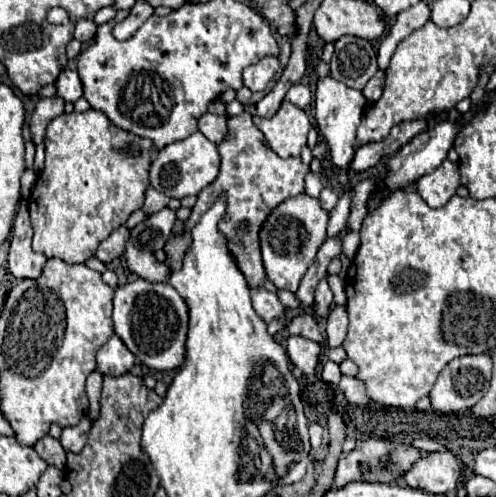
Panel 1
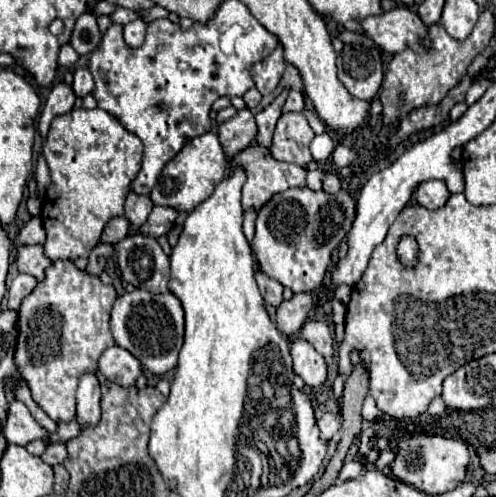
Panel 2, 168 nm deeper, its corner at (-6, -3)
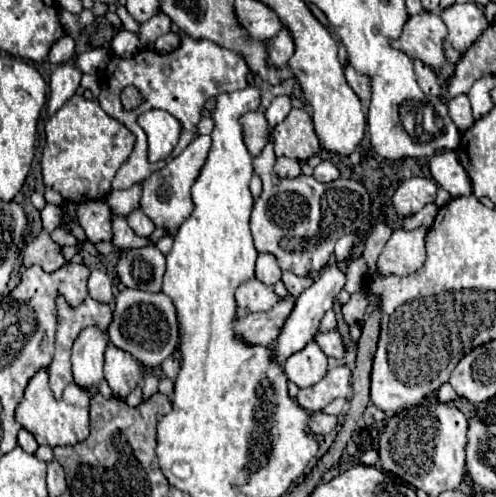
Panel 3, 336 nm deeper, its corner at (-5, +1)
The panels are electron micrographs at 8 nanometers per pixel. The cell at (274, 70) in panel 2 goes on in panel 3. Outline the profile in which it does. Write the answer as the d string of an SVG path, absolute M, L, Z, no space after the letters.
M282 28L270 42L268 42L268 62L272 66L286 66L290 56L294 54L294 40L288 28Z

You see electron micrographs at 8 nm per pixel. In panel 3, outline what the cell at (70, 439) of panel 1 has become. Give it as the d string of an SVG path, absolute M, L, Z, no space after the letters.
M98 326L84 328L72 346L72 376L78 386L84 386L90 392L98 390L98 384L104 380L104 350L108 346L106 330Z

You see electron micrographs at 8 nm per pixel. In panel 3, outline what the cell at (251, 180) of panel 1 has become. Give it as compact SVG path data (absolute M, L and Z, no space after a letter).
M280 156L276 160L274 172L282 178L296 178L296 176L300 176L300 162L292 160L292 158L286 158L286 156Z

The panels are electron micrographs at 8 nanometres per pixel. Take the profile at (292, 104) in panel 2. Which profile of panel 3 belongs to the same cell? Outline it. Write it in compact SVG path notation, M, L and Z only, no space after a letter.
M278 96L272 100L270 108L266 110L266 120L270 122L270 126L276 126L278 122L282 122L288 116L290 110L292 110L290 96Z

